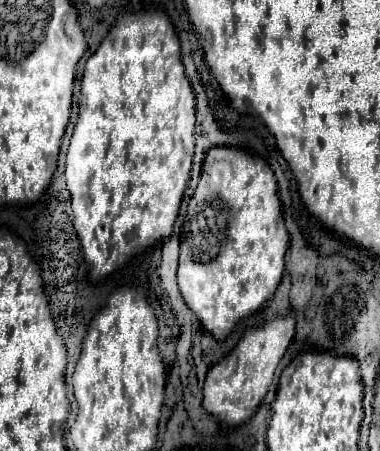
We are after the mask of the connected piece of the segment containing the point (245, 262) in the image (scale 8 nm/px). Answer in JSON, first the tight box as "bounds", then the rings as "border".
{"bounds":[177,150,289,342],"border":[[[209,150],[203,162],[199,186],[189,202],[189,210],[185,216],[177,278],[185,304],[215,340],[223,342],[225,338],[229,338],[241,318],[255,314],[267,300],[273,298],[285,272],[287,248],[289,232],[285,228],[281,200],[277,196],[275,174],[269,164],[261,158],[251,158],[251,154],[247,154],[245,150]]]}

